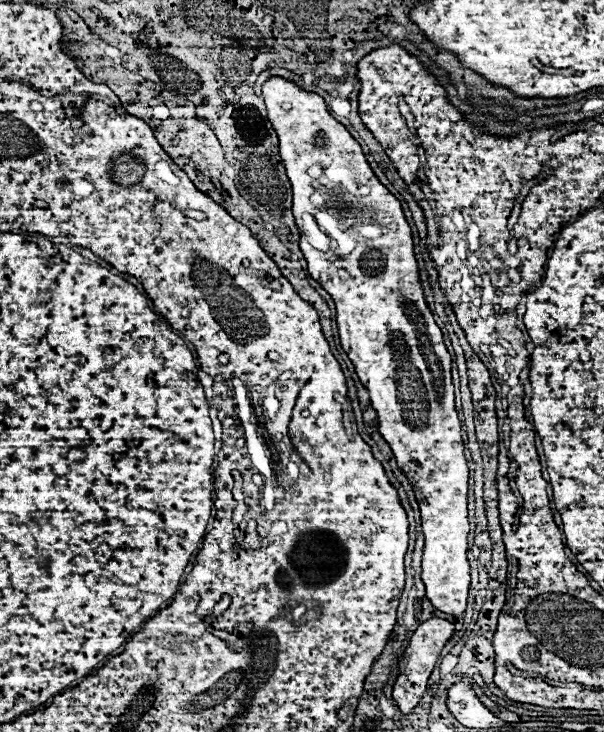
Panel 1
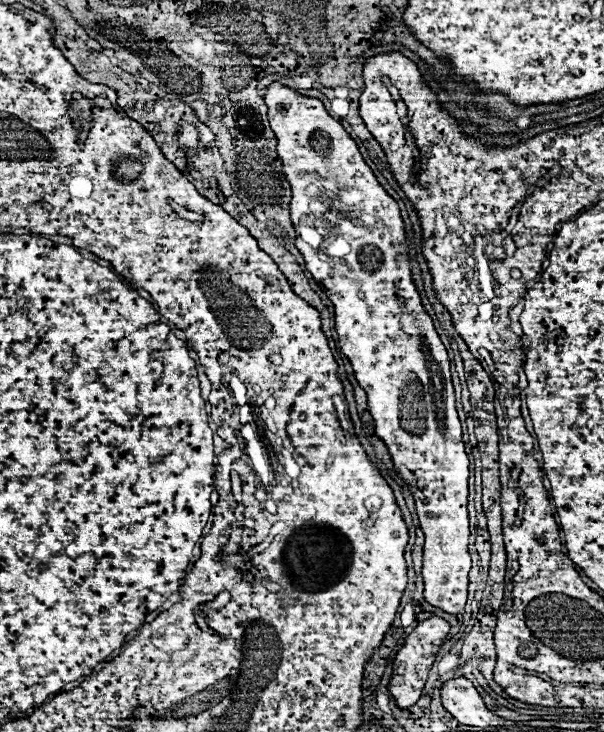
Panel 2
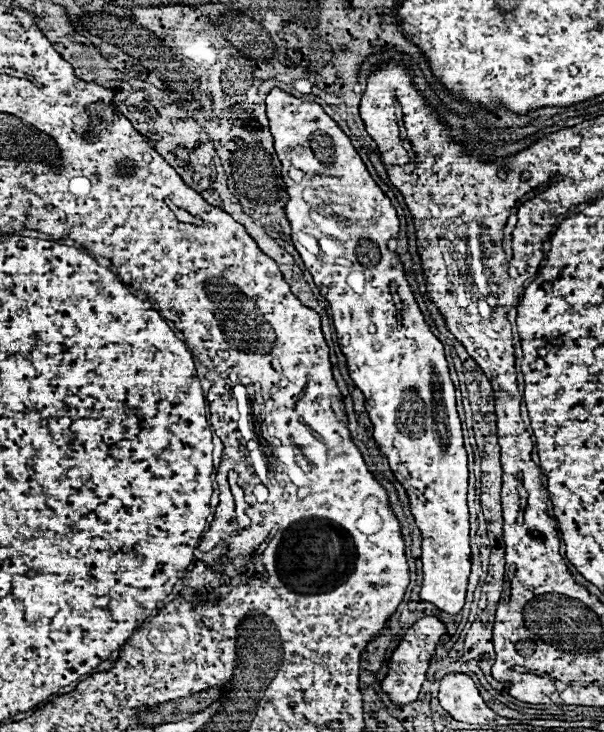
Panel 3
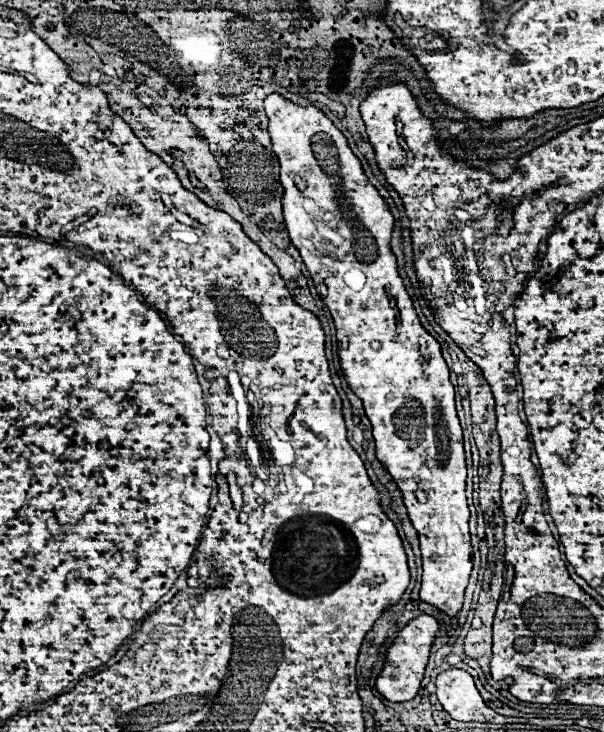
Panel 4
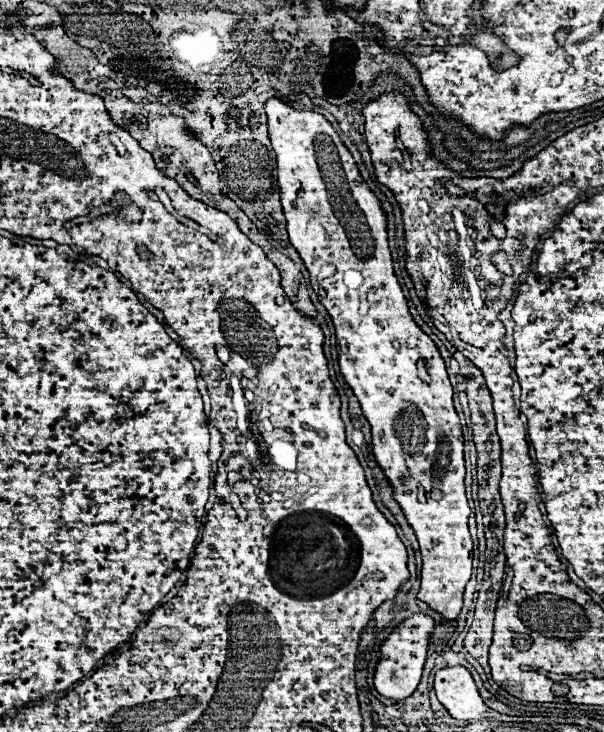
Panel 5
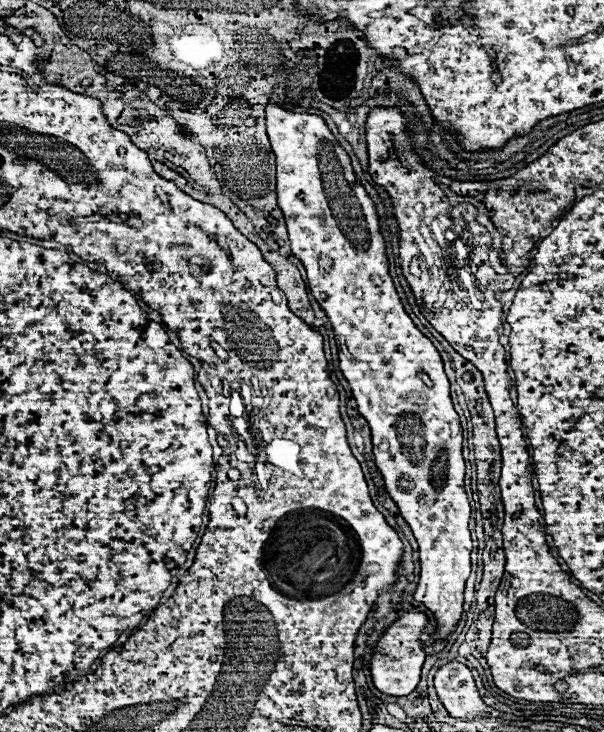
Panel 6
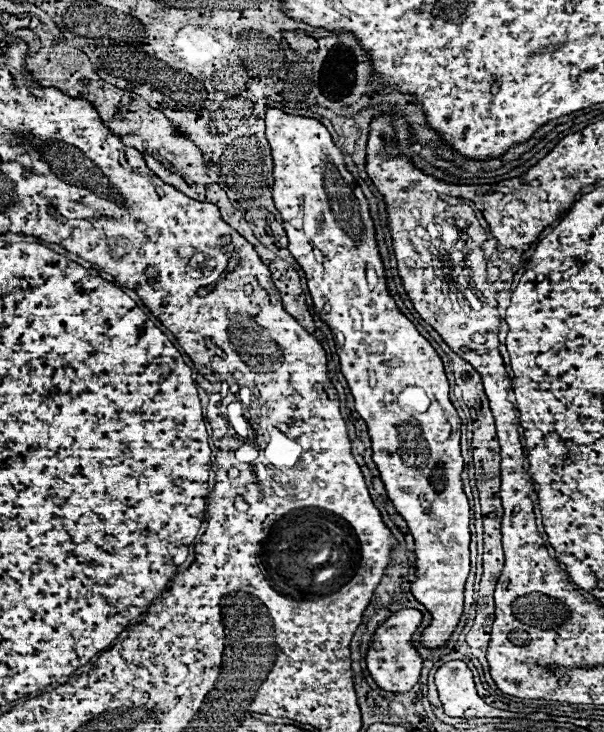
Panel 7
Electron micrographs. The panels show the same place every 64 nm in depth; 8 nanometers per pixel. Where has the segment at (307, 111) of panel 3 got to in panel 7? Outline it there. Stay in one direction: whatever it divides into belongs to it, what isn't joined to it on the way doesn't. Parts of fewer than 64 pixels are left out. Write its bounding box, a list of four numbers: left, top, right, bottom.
[266,108,470,648]

